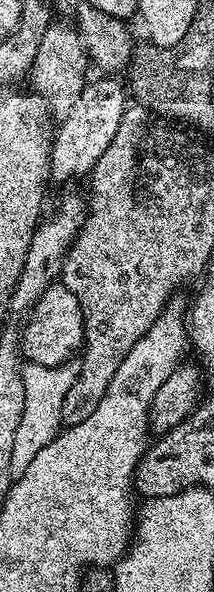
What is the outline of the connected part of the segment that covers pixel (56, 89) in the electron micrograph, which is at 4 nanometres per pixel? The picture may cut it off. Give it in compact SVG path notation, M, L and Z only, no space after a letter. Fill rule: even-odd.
M57 19L47 27L47 31L43 31L39 52L35 55L35 63L31 63L27 81L28 84L33 84L32 92L40 98L45 109L54 118L60 119L71 112L71 107L75 107L75 99L79 99L87 83L85 68L90 68L90 65L91 62L76 28L68 20Z

